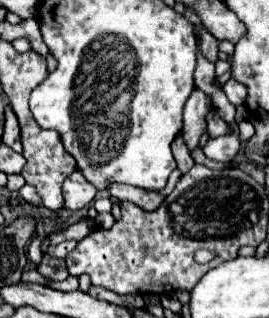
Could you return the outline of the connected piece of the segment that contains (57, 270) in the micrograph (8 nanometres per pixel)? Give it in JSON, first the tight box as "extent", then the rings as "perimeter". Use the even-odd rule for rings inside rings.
{"extent":[37,254,69,280],"perimeter":[[[43,254],[37,272],[39,272],[41,276],[45,276],[47,280],[65,280],[65,278],[69,276],[69,270],[65,268],[65,260],[61,260],[61,258],[51,258],[51,256],[47,256],[47,254]]]}

